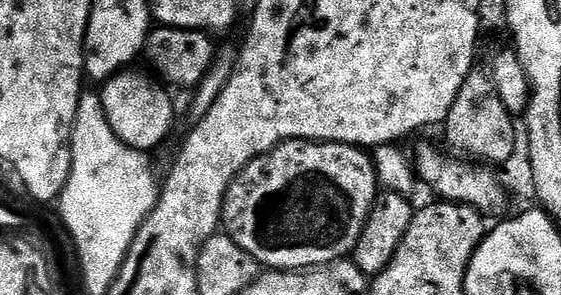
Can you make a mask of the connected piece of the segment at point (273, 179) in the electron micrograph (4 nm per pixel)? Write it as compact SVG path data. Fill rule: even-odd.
M285 141L270 153L262 153L261 156L250 161L246 167L239 172L227 189L227 196L223 198L223 219L222 228L232 237L238 245L249 255L253 255L260 266L268 270L277 269L308 269L315 268L316 265L327 265L331 261L342 260L351 252L354 252L357 239L360 238L361 231L367 222L367 216L371 210L371 204L375 202L377 196L377 182L375 179L375 163L370 156L367 157L362 148L353 145L337 145L330 141Z

